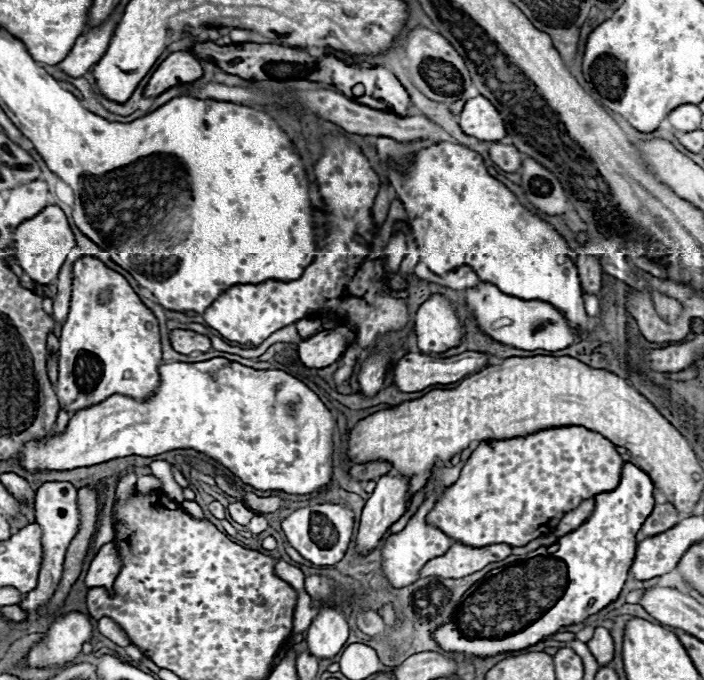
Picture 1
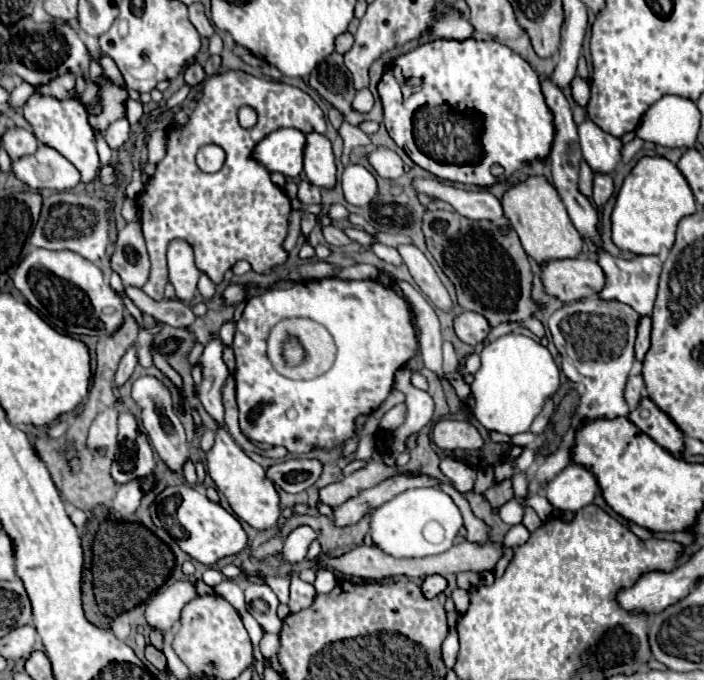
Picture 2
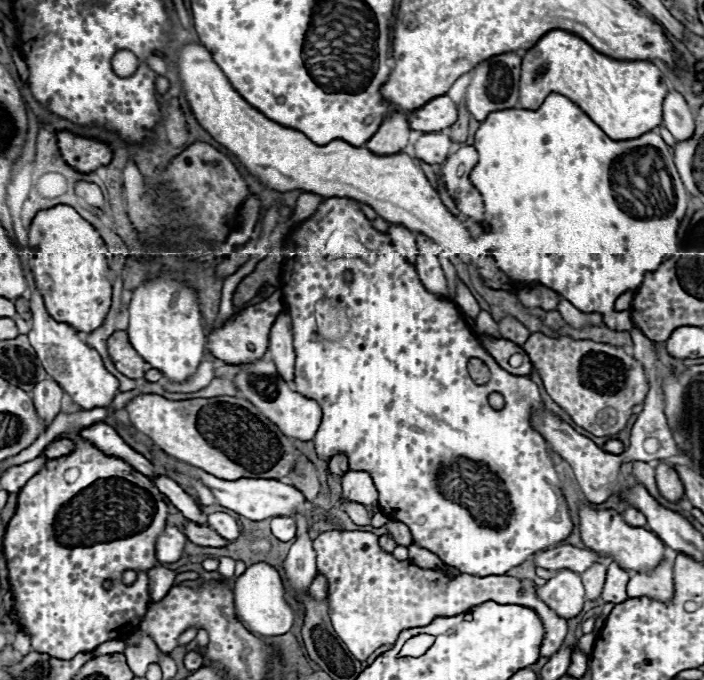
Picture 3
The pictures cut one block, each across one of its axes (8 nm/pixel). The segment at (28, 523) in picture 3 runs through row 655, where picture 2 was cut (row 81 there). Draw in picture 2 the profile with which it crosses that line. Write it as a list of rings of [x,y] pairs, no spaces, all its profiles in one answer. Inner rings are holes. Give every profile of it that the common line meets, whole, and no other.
[[[64,72],[60,76],[54,76],[48,84],[36,86],[36,92],[42,96],[52,96],[56,100],[76,98],[76,74]]]

